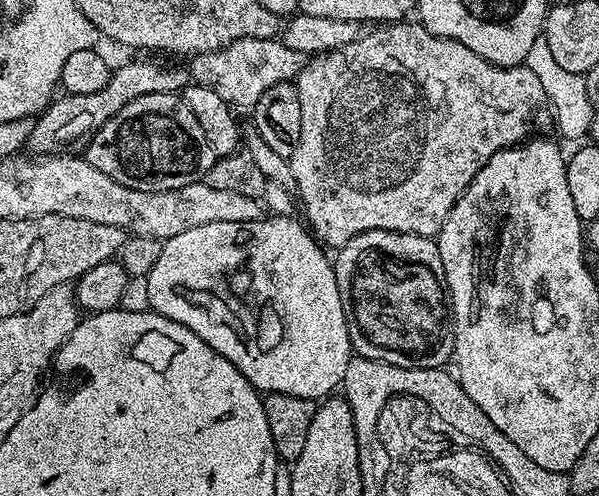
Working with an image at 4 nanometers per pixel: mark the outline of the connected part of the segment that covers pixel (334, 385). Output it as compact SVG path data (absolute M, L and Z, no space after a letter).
M262 216L253 222L209 223L181 232L181 236L166 239L157 264L153 264L153 272L149 272L146 277L149 284L150 309L189 328L189 332L201 336L201 340L205 340L205 344L209 344L213 352L225 356L225 360L229 360L229 364L233 364L233 368L237 368L237 372L241 372L241 376L245 376L245 380L249 380L249 384L264 395L284 394L322 400L334 395L343 385L345 368L349 368L349 360L353 356L351 337L347 327L345 308L341 304L341 292L337 288L337 276L332 259L310 229L303 224L295 226L295 221L294 217Z

